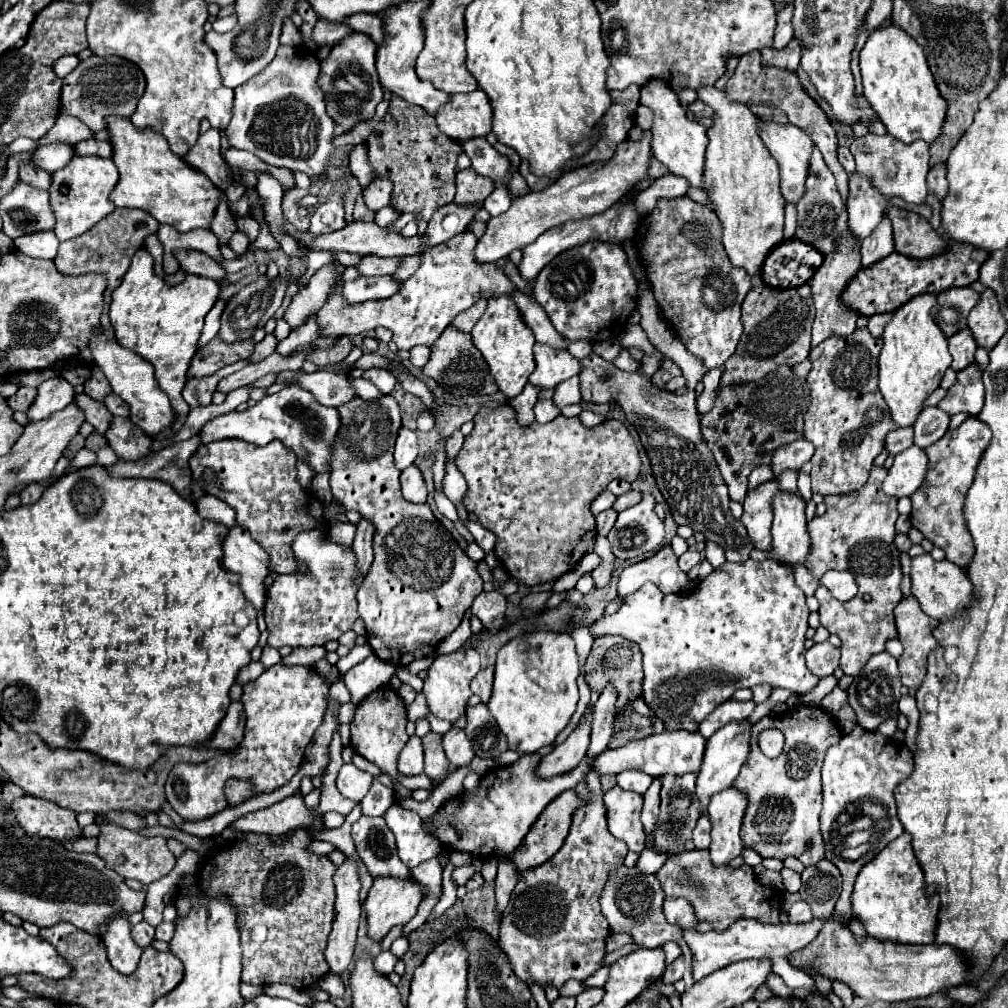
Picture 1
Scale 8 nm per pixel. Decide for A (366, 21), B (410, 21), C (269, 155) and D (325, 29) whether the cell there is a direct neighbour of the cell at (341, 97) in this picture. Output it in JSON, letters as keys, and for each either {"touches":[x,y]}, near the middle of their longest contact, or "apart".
{"A":{"touches":[368,36]},"B":{"touches":[377,71]},"C":{"touches":[324,98]},"D":{"touches":[343,39]}}

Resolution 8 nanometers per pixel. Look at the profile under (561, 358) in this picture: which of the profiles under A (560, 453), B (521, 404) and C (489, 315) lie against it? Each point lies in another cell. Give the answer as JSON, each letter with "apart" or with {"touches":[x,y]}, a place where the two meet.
{"A":"apart","B":{"touches":[534,386]},"C":{"touches":[534,363]}}

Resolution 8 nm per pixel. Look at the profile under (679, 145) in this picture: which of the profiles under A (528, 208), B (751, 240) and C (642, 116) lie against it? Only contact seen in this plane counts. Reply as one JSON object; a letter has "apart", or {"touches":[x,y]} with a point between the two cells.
{"A":{"touches":[651,141]},"B":{"touches":[704,159]},"C":{"touches":[652,111]}}

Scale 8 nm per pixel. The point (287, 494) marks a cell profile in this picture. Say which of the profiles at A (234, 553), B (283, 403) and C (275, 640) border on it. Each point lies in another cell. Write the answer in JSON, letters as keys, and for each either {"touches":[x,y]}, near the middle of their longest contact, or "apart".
{"A":{"touches":[259,544]},"B":{"touches":[255,444]},"C":{"touches":[293,553]}}

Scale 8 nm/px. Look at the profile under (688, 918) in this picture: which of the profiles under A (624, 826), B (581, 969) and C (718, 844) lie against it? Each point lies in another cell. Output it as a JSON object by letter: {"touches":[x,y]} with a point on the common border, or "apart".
{"A":"apart","B":"apart","C":"apart"}

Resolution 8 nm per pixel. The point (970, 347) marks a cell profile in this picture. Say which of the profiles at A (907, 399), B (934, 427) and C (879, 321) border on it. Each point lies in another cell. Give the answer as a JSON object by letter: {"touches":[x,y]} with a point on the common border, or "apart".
{"A":{"touches":[949,351]},"B":"apart","C":"apart"}

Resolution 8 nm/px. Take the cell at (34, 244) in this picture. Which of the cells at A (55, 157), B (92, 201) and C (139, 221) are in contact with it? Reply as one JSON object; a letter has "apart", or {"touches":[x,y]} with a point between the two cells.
{"A":"apart","B":{"touches":[56,236]},"C":{"touches":[57,250]}}

